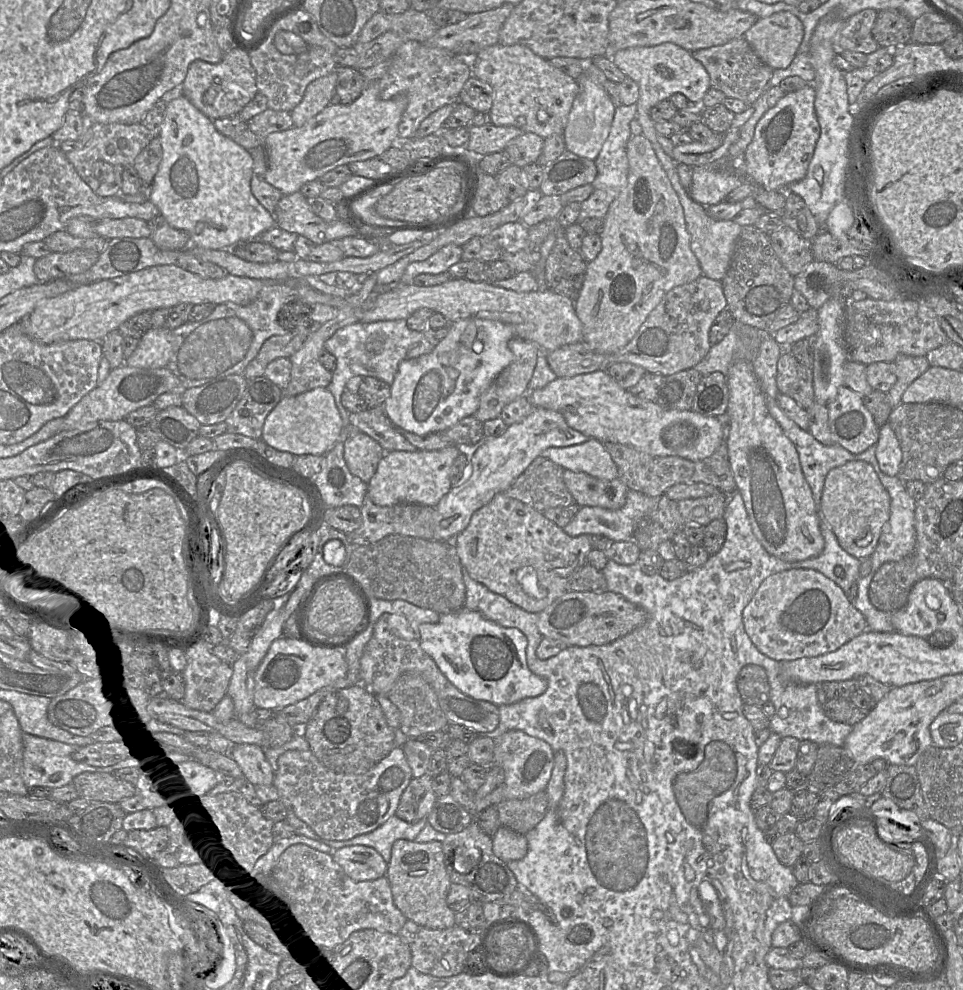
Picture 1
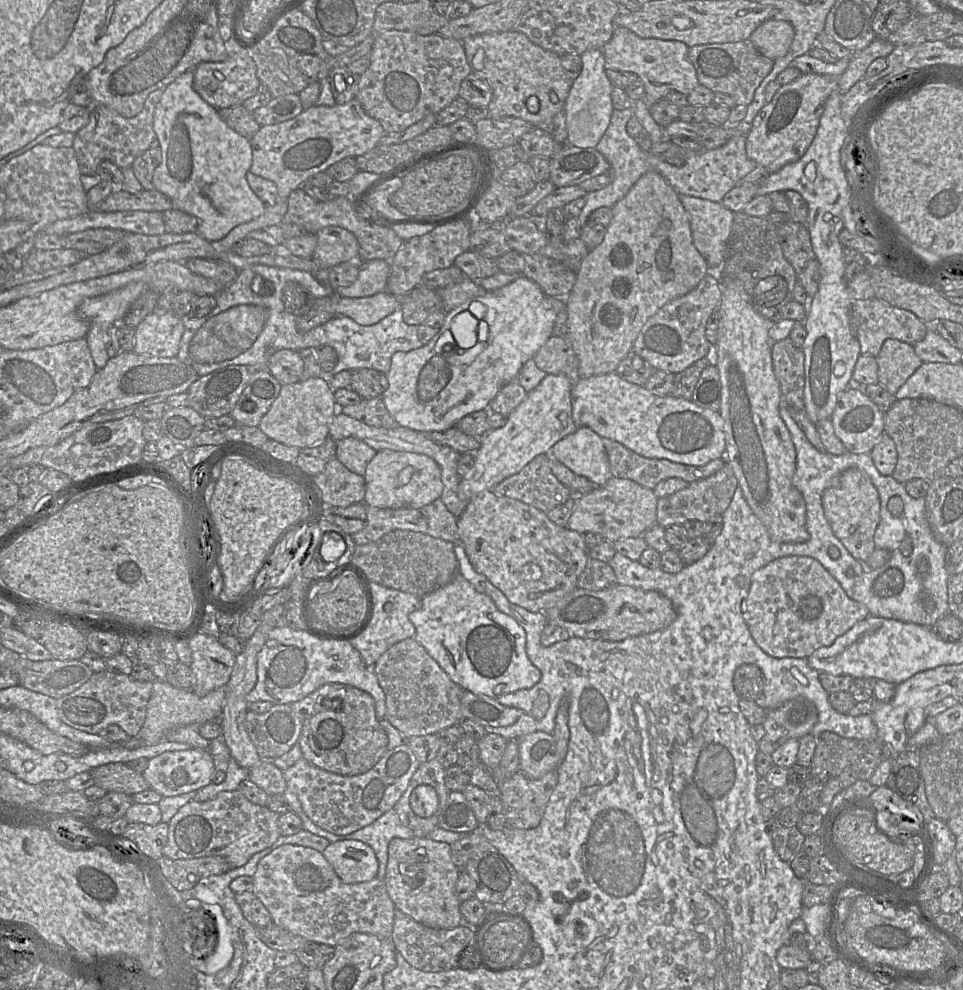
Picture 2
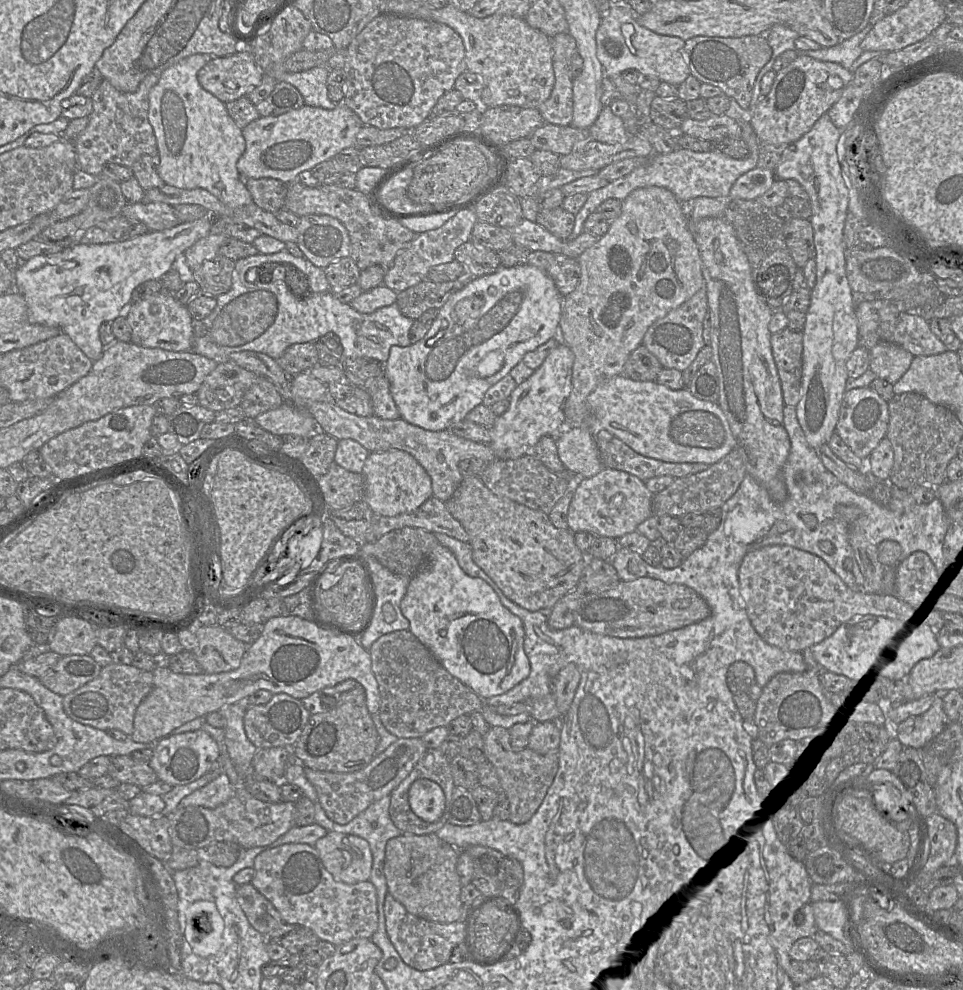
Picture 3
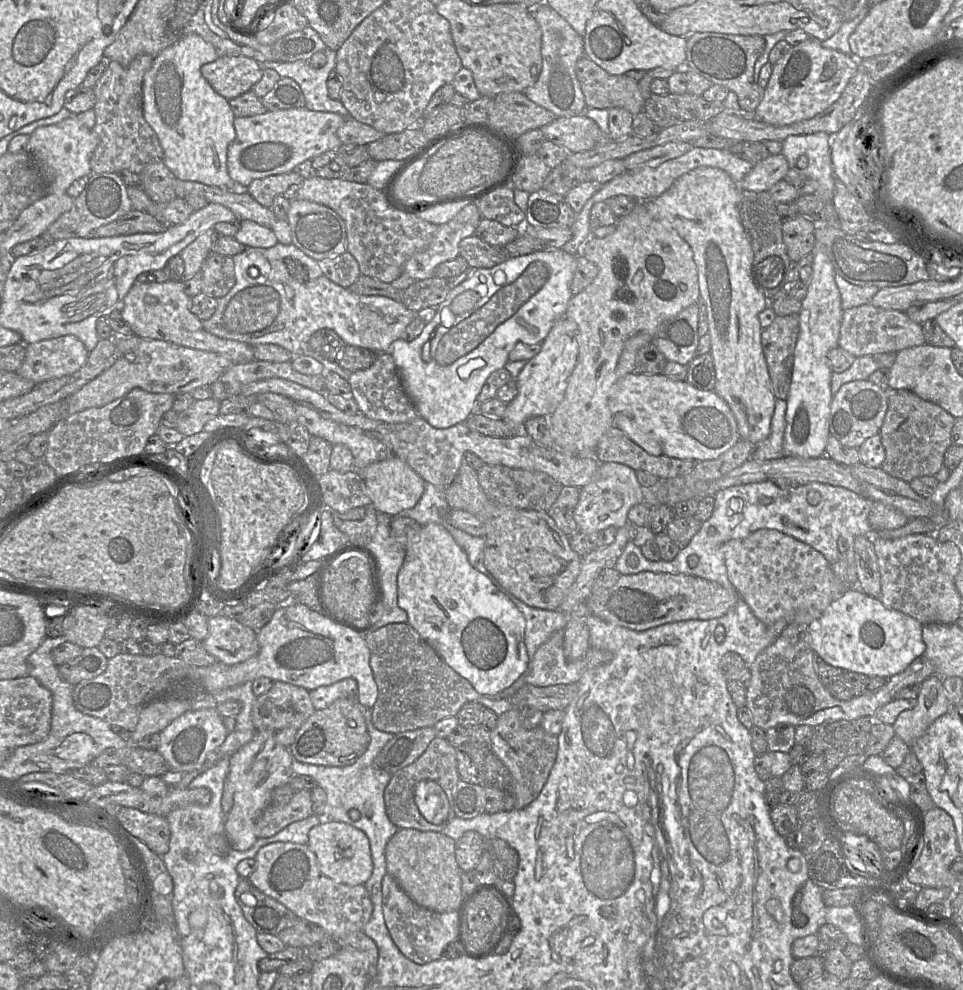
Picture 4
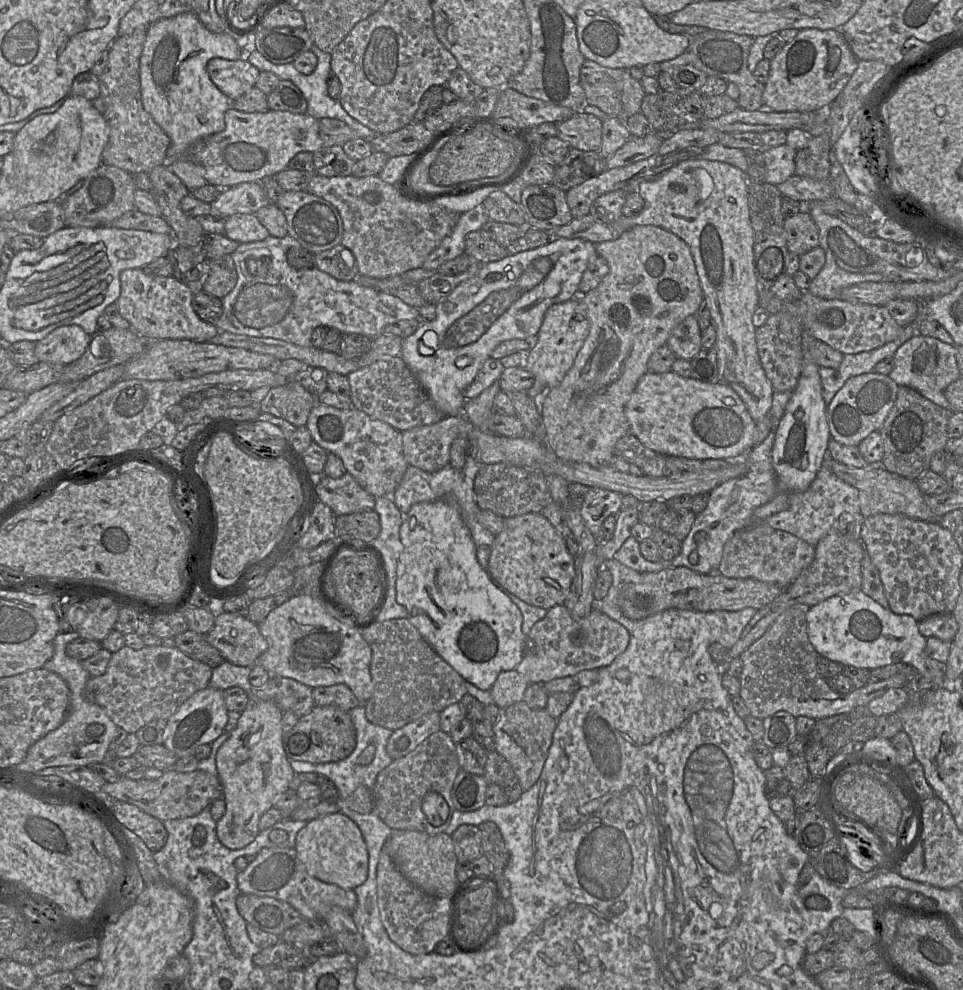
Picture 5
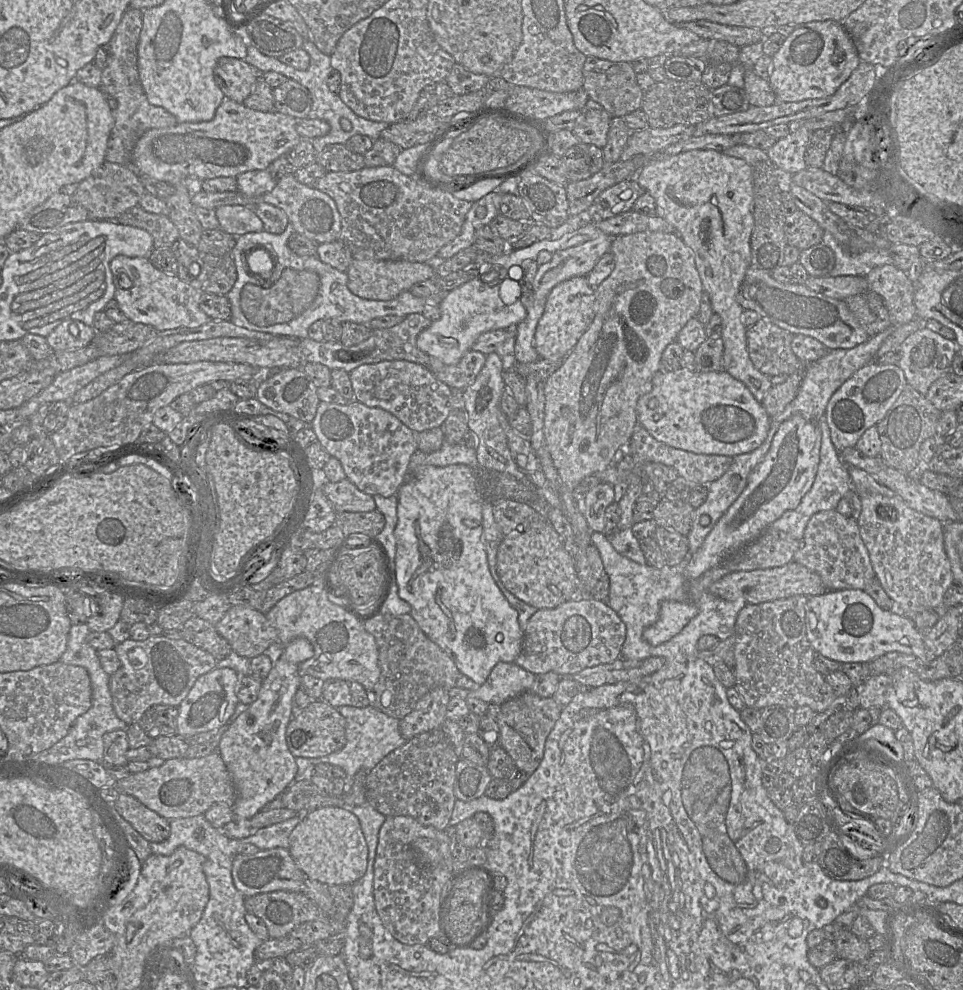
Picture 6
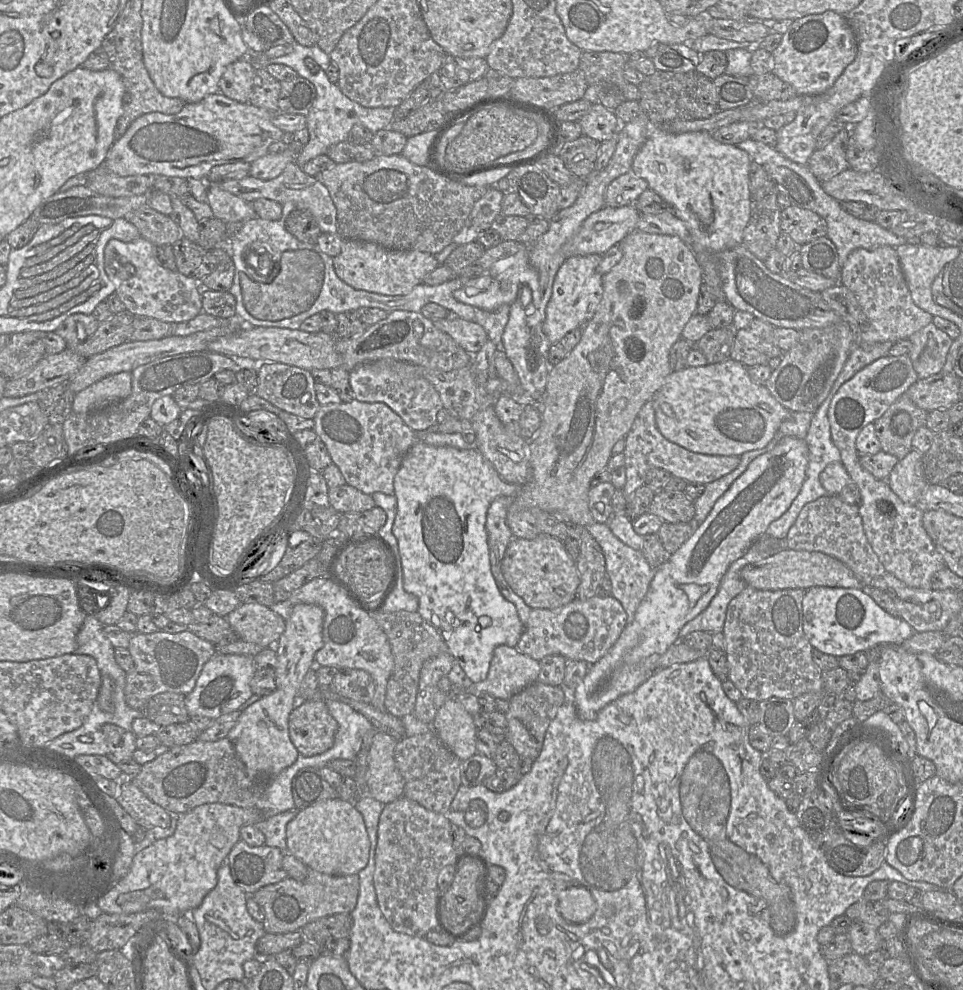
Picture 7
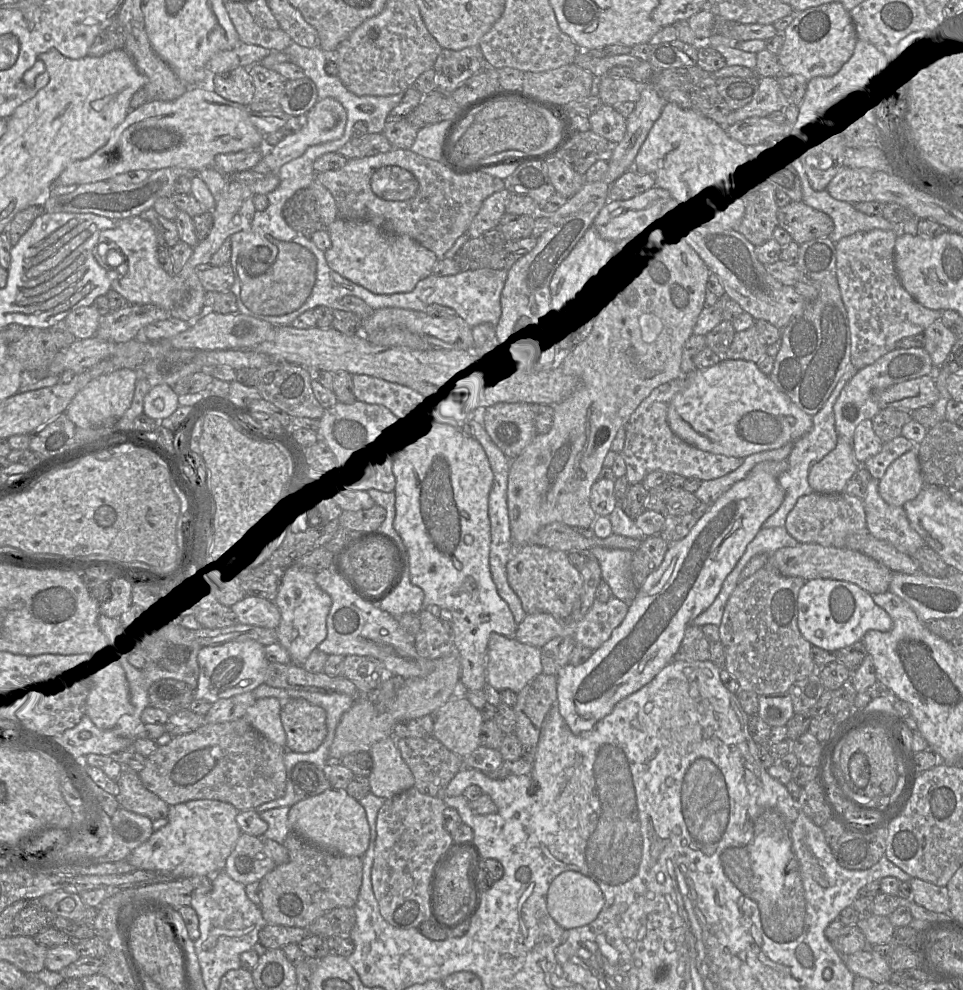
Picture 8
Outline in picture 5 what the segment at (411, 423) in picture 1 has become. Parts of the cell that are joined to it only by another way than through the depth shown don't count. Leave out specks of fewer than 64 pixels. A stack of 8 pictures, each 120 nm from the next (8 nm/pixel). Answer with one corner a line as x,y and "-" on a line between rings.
551,238
543,246
508,254
501,260
479,263
479,270
474,276
462,282
436,304
436,318
433,321
422,321
412,335
402,340
402,359
444,417
463,414
465,390
498,344
511,339
535,339
547,309
579,295
583,272
596,255
595,244
588,240

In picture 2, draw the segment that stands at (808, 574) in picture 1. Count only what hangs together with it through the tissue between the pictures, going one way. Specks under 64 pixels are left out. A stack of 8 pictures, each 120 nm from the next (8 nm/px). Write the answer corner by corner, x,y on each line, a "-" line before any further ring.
787,556
778,558
762,568
756,570
750,581
748,595
744,601
743,617
755,643
768,655
775,658
805,658
807,659
815,650
830,646
834,641
850,630
856,623
870,616
868,608
848,597
839,582
817,560
807,556

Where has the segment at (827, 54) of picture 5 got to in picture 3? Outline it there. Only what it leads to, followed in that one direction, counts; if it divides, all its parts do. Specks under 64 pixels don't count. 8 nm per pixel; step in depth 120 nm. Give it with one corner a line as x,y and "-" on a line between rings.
798,55
792,63
777,72
768,95
759,101
754,111
748,112
748,121
760,145
782,149
799,140
839,100
853,78
854,73
838,63
824,62
806,55

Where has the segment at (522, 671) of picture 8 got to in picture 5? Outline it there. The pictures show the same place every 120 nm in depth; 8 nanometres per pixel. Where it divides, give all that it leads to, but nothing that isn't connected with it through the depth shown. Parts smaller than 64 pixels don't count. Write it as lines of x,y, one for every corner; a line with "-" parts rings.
516,669
507,670
499,673
489,692
494,703
505,708
522,701
529,684

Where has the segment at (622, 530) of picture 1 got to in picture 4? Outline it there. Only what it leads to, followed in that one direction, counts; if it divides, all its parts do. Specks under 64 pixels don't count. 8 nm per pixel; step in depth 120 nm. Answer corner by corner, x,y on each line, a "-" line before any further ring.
599,463
592,481
580,488
573,517
578,531
594,536
608,527
620,528
627,525
630,508
641,503
643,503
642,486
632,468
620,463

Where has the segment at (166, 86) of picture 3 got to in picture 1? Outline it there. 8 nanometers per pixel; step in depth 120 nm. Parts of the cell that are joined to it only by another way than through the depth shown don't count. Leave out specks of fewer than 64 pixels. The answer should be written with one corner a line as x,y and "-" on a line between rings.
183,94
166,104
158,137
162,159
149,187
149,200
167,223
190,236
190,245
220,250
243,241
251,242
276,226
274,215
265,209
251,192
253,159
248,150
222,135
213,121
199,111

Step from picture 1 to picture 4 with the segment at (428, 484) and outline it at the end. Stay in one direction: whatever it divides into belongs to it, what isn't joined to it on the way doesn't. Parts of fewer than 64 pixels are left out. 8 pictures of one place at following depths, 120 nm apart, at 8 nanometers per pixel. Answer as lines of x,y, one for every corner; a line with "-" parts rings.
396,456
374,462
361,473
369,491
372,505
378,513
399,516
401,511
413,508
424,492
424,479

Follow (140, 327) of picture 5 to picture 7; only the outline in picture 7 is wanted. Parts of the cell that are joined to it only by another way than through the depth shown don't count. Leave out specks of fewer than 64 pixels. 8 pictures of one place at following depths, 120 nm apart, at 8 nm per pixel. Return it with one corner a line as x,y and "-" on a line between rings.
143,237
127,243
109,240
104,250
104,269
126,311
135,317
151,317
177,324
189,321
202,312
200,283
193,276
161,266
155,256
155,245

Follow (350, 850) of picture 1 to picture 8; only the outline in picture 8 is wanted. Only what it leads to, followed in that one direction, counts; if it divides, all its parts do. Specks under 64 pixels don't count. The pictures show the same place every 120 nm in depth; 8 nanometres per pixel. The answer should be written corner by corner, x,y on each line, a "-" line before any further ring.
330,788
290,807
288,824
294,832
315,846
345,856
363,857
369,847
370,828
364,808
345,789

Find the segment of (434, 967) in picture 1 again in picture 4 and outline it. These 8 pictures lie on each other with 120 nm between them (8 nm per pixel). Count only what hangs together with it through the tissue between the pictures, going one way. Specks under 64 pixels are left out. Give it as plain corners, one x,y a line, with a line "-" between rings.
388,873
382,880
382,908
385,924
399,950
417,964
438,960
445,948
459,938
459,911
435,912
416,904

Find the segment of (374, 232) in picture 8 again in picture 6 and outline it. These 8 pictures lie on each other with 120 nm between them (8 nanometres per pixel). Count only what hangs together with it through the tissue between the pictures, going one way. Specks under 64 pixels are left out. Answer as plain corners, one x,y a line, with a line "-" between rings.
352,259
347,271
348,288
361,298
369,300
390,300
416,283
435,277
434,268
426,262
405,260

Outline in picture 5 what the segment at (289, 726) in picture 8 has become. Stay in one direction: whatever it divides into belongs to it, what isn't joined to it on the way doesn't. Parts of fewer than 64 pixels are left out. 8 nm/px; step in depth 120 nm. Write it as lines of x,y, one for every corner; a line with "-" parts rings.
317,706
299,718
289,731
283,731
283,746
290,760
310,763
336,762
347,758
356,747
356,731
351,716
337,706

